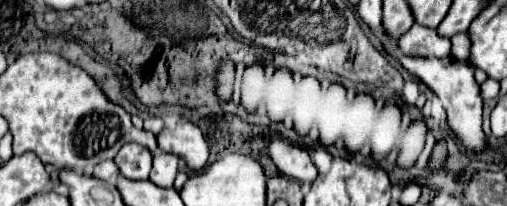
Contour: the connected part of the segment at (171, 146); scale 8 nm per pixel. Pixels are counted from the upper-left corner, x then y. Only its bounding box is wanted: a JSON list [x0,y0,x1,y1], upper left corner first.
[158,121,210,171]

